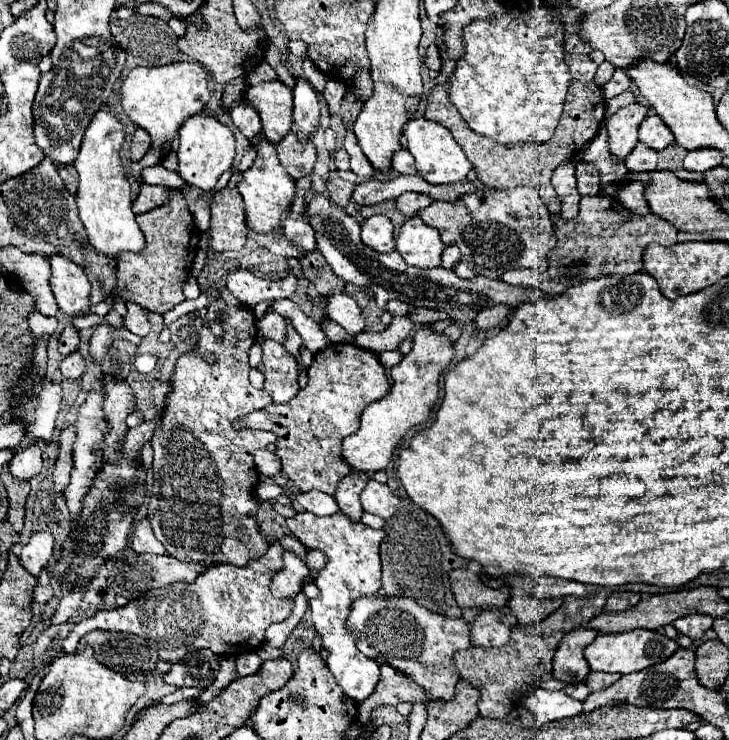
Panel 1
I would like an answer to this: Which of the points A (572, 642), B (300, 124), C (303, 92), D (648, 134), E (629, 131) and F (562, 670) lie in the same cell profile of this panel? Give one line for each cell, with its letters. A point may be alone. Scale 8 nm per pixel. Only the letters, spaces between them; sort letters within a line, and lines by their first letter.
A F
B C
D
E

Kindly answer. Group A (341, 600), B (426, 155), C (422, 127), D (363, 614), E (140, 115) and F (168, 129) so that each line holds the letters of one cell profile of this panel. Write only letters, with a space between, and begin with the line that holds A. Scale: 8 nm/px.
A
B C
D
E F

